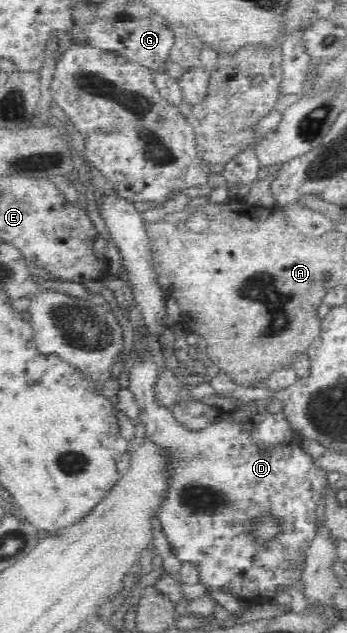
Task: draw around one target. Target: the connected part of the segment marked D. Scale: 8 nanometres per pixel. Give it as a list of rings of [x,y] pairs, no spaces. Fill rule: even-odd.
[[[126,316],[132,326],[132,339],[130,341],[131,351],[130,358],[128,360],[129,369],[129,389],[133,392],[139,407],[141,408],[142,424],[146,430],[146,438],[149,442],[153,443],[163,454],[163,458],[167,460],[166,477],[167,479],[167,495],[165,499],[161,501],[161,505],[156,507],[156,517],[158,534],[160,536],[160,544],[162,545],[163,552],[167,556],[168,562],[175,567],[175,564],[191,563],[197,567],[199,571],[201,585],[206,585],[210,589],[219,587],[225,593],[233,595],[242,606],[244,615],[249,614],[249,610],[252,605],[263,605],[263,603],[272,603],[273,599],[279,595],[280,591],[287,591],[286,587],[291,587],[295,583],[301,583],[302,572],[306,563],[306,555],[309,547],[311,547],[311,541],[317,537],[317,527],[322,517],[321,506],[323,496],[331,482],[330,473],[326,469],[316,467],[316,452],[312,452],[310,455],[307,453],[301,453],[299,449],[299,443],[305,443],[301,436],[295,437],[296,432],[292,431],[283,413],[276,408],[276,402],[271,399],[259,399],[249,401],[249,403],[237,403],[234,405],[226,405],[226,410],[217,424],[212,424],[210,427],[205,427],[203,430],[190,431],[184,426],[181,426],[170,407],[164,405],[157,405],[154,398],[154,389],[156,381],[159,379],[159,375],[163,368],[163,364],[158,361],[158,357],[155,355],[153,339],[143,323],[140,322],[137,316]],[[259,517],[272,517],[278,521],[278,534],[275,534],[268,542],[259,542],[259,536],[255,532],[253,523],[257,523]]]

